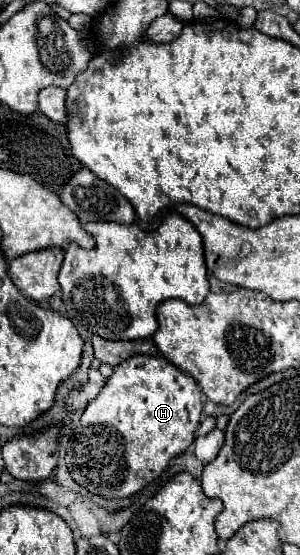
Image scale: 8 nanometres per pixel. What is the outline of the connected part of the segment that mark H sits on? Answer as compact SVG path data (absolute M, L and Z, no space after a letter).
M132 356L118 364L112 376L106 380L100 394L84 408L76 418L78 424L72 430L72 436L66 446L66 464L76 484L86 488L92 494L98 494L106 500L130 498L152 480L156 480L170 464L174 456L186 452L194 442L194 432L200 424L202 414L202 390L196 380L170 364L166 358L154 356Z

